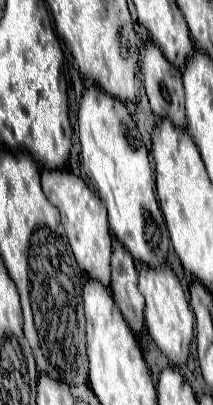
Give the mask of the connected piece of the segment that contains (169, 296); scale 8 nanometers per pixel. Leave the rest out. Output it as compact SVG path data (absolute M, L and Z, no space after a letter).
M138 264L138 288L142 296L146 298L144 308L144 320L150 338L158 346L158 350L168 358L170 364L182 366L188 362L188 348L194 336L194 312L190 310L190 304L184 296L184 290L172 272L170 266L150 268L146 264Z

